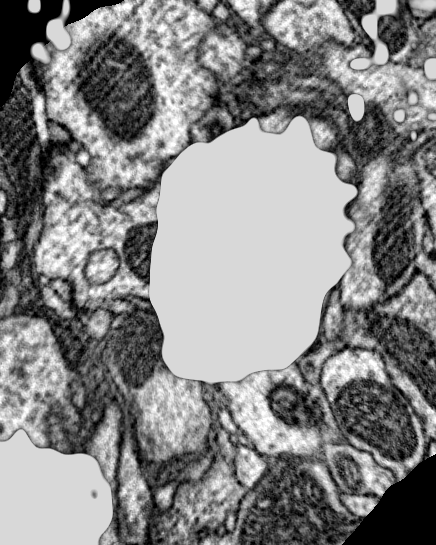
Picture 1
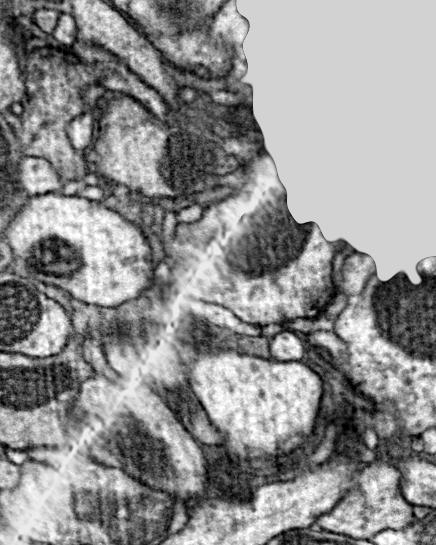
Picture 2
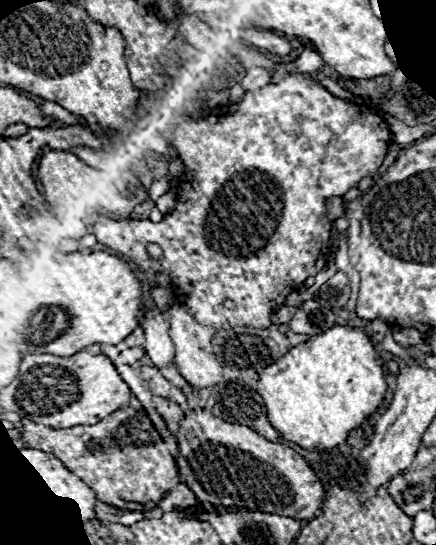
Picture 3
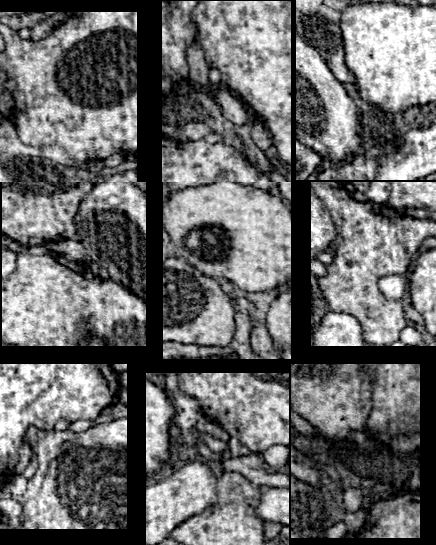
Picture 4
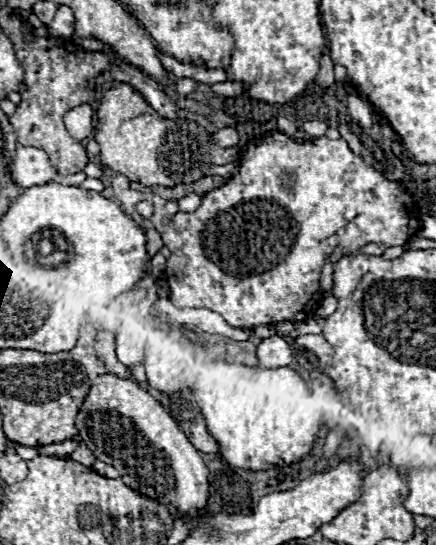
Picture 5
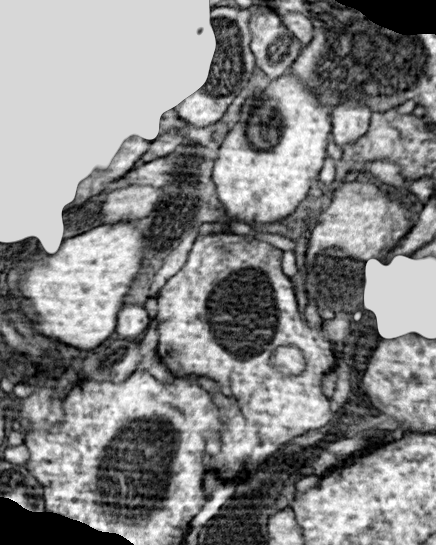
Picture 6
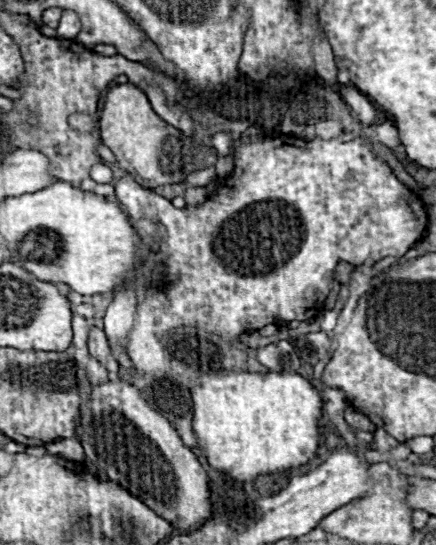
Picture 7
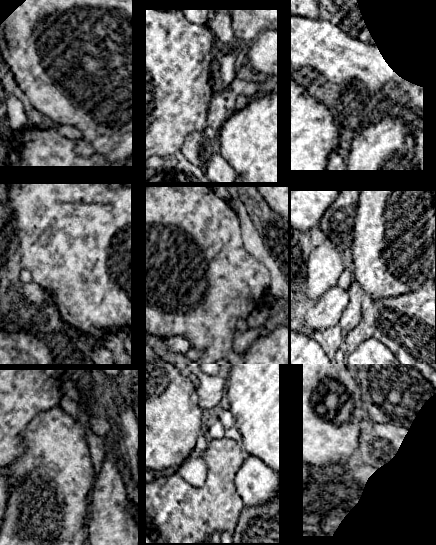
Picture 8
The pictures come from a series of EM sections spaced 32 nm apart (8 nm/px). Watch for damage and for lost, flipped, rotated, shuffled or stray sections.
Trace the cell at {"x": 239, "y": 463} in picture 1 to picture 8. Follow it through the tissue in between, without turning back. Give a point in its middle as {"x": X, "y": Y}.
{"x": 254, "y": 482}

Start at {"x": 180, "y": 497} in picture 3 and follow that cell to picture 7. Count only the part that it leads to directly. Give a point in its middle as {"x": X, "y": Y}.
{"x": 69, "y": 449}

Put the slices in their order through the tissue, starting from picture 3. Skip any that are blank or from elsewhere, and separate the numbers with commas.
3, 7, 4, 8, 5, 2, 6, 1

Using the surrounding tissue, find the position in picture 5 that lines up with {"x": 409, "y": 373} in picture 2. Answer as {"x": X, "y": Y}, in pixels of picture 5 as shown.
{"x": 398, "y": 377}

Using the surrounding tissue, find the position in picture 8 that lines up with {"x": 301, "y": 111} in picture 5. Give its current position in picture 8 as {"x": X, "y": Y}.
{"x": 33, "y": 315}

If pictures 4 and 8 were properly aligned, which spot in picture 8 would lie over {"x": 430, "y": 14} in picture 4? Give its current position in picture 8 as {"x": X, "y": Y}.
{"x": 236, "y": 158}

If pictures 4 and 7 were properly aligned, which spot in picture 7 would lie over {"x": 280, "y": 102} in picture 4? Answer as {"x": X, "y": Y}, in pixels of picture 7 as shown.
{"x": 409, "y": 101}

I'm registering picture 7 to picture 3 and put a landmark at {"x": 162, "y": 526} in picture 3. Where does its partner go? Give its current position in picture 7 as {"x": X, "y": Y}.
{"x": 38, "y": 467}

